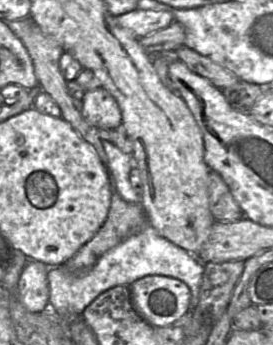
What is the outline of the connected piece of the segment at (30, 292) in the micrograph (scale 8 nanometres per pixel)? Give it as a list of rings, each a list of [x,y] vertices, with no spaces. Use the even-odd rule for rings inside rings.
[[[37,260],[27,261],[21,272],[16,297],[29,312],[39,313],[48,307],[50,290],[47,274],[47,264]]]

